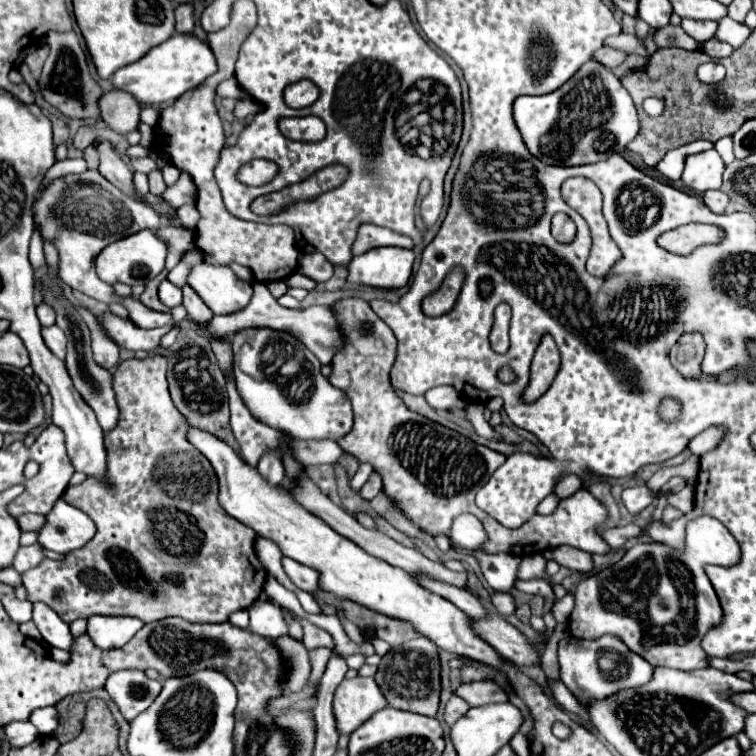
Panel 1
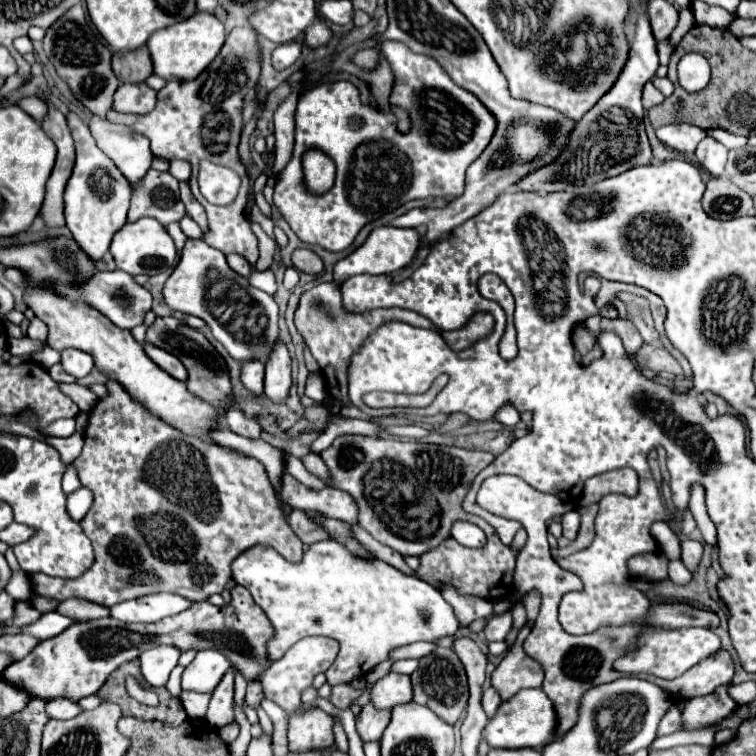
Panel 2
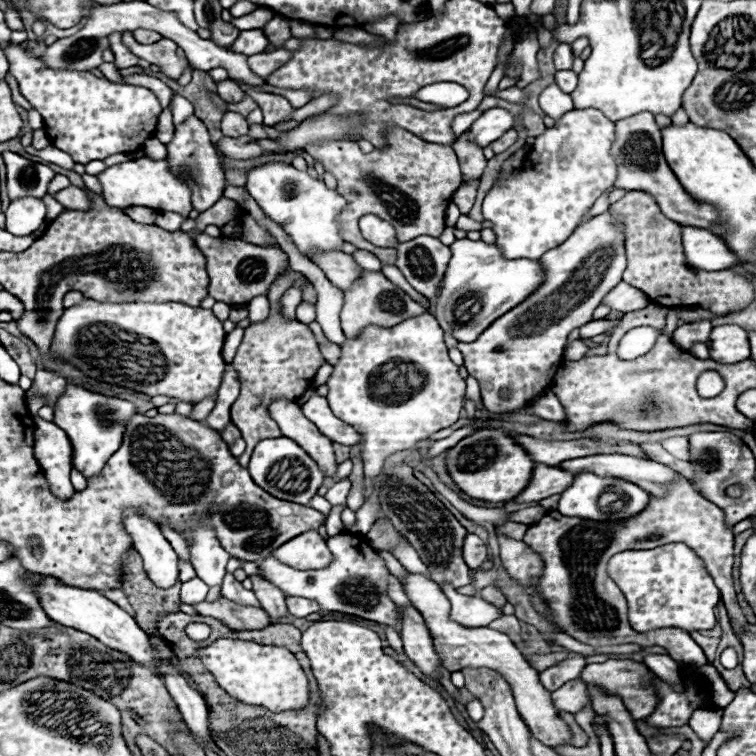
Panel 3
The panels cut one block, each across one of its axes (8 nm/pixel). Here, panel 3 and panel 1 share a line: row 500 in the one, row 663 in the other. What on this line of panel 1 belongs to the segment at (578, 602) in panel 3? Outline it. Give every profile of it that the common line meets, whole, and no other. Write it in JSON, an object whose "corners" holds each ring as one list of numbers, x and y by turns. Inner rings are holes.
{"corners":[[700,516,688,524,684,552,658,542,636,544,620,562,578,584,574,590,576,604,567,623,571,636,596,640,612,634,652,666,676,670,708,668,708,654,700,642,708,630,722,622,720,602,704,574,704,566,710,564,710,548,728,548,728,562,740,562,736,538,712,516]]}

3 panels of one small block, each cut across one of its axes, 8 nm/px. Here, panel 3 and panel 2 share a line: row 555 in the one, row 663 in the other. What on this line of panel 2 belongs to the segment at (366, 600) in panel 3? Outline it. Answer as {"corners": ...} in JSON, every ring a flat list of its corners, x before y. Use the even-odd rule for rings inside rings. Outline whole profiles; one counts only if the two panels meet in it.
{"corners":[[322,540,306,550,300,564,290,564,270,546,254,546,240,554,232,564,234,580,244,586,254,602,266,612,268,620,272,622,276,634,274,640,268,642,268,656,270,660,278,660,286,654,286,650,306,636,330,636,338,640,340,652,330,670,326,670,326,678,332,686,350,682,354,676,364,676,376,664,388,658,388,652,396,646,406,646,418,640,436,642,442,636,454,636,458,630,458,620,454,616,452,606,440,596,436,588,428,582,408,576,392,568,390,564,376,560,376,562,360,562,360,558,352,558,348,550,340,550,336,542]]}

